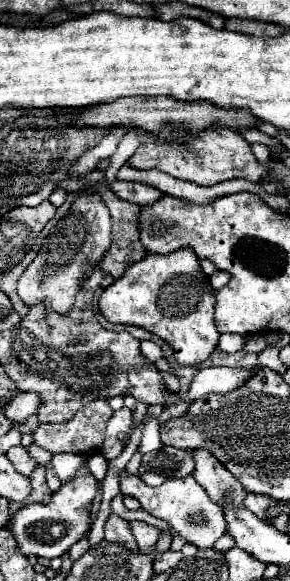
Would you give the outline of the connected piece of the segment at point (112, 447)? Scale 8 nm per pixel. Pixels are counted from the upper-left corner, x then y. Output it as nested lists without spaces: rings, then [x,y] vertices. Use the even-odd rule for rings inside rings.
[[[122,406],[120,410],[116,410],[108,422],[106,428],[106,444],[102,446],[102,454],[112,460],[116,458],[122,450],[124,450],[124,438],[128,434],[128,428],[132,424],[132,410]]]

